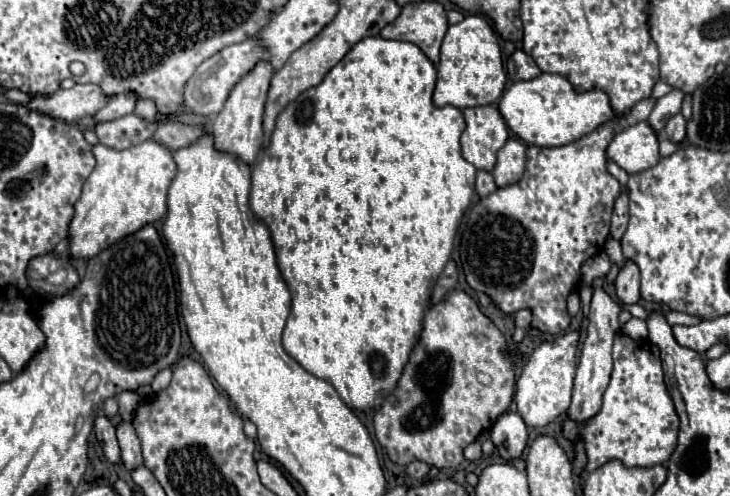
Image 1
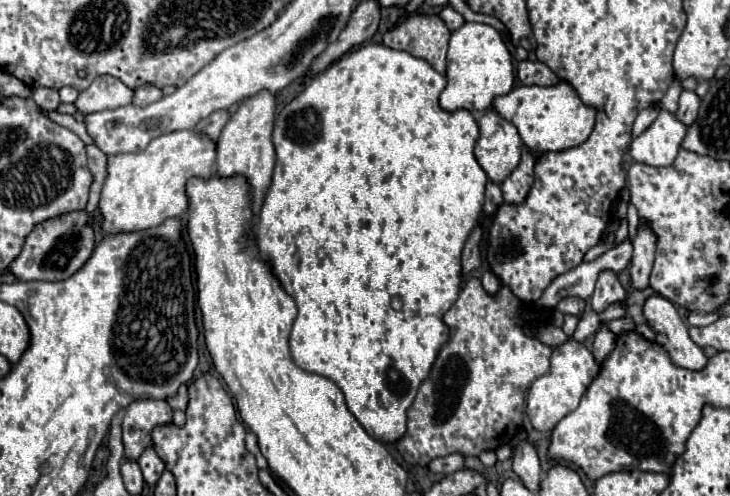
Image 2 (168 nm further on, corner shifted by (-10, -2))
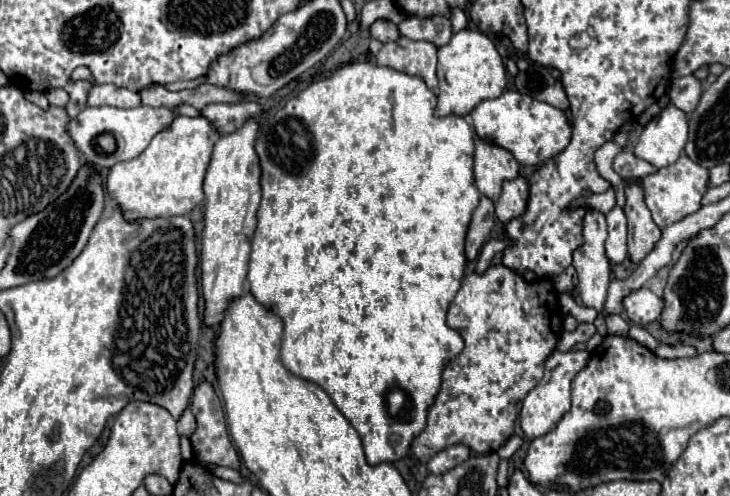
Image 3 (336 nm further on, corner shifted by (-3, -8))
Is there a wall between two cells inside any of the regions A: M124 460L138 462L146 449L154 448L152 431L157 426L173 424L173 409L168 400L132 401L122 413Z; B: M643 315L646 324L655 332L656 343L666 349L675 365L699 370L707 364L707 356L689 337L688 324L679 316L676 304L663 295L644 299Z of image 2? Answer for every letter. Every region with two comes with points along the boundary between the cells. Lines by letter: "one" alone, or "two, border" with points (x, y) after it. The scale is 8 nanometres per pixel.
A: one
B: one

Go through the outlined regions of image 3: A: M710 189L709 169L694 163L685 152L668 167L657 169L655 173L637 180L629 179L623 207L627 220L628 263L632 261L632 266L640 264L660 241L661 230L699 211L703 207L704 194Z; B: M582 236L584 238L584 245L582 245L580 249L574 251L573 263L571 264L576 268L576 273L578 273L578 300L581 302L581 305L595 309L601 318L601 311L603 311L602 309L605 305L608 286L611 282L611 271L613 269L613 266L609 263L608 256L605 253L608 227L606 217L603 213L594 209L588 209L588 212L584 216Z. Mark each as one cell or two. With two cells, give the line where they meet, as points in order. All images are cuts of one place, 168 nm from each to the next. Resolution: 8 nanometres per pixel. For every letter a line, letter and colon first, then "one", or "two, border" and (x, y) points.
A: two, border (637, 180), (643, 192), (643, 202), (649, 211), (651, 219), (660, 230)
B: one

